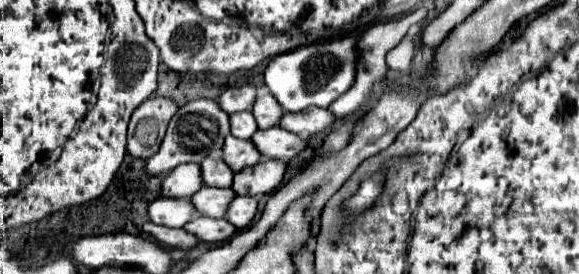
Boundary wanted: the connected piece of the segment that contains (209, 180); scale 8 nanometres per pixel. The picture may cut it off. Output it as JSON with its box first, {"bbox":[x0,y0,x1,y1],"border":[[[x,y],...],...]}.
{"bbox":[201,157,233,187],"border":[[[207,157],[207,161],[201,163],[201,173],[203,173],[203,185],[207,187],[231,187],[233,183],[233,171],[221,159]]]}

